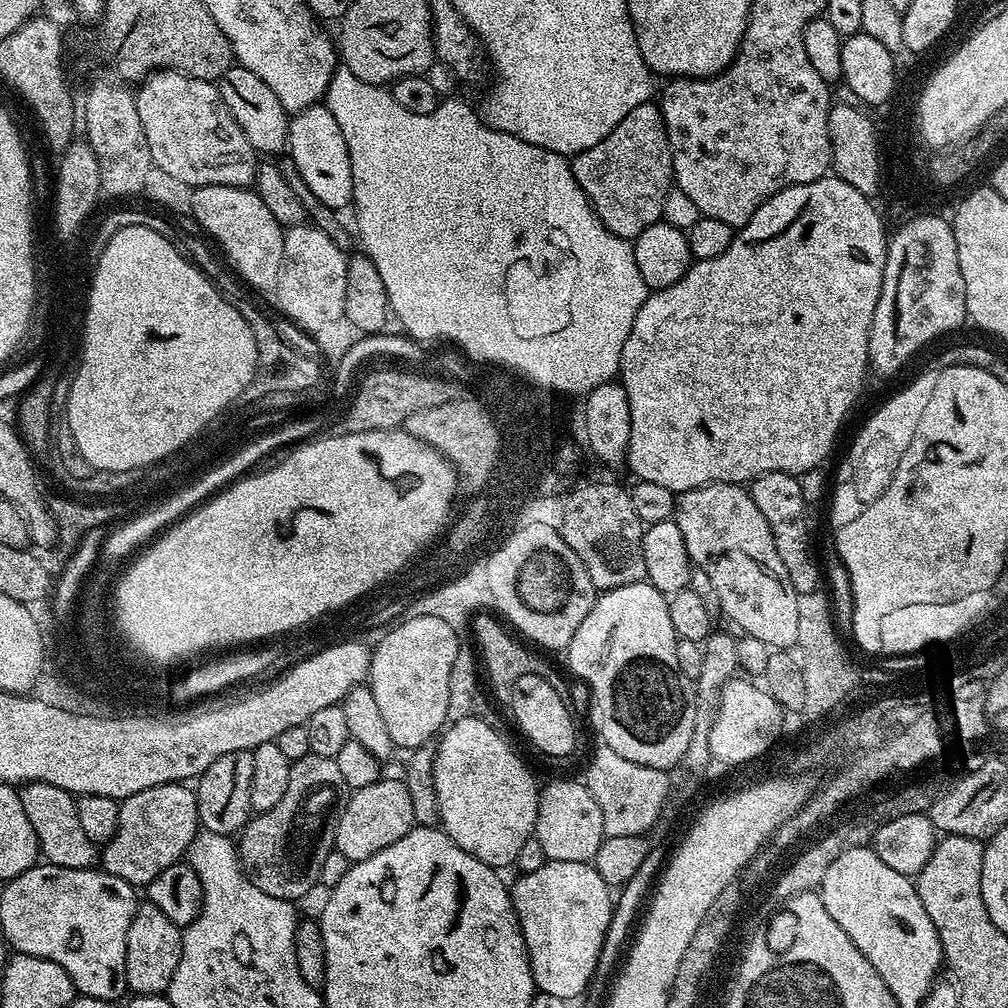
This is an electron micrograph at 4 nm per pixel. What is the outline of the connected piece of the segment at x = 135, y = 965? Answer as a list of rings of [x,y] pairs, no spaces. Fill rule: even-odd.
[[[147,902],[141,903],[130,922],[130,934],[126,934],[126,982],[128,992],[138,996],[158,996],[167,993],[170,978],[178,970],[178,958],[182,954],[182,929],[166,914],[162,914]]]

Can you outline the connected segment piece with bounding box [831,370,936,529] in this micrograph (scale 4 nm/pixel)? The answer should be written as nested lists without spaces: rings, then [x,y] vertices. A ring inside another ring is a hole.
[[[932,370],[914,377],[861,426],[836,472],[836,489],[832,492],[833,529],[846,526],[846,522],[854,522],[862,510],[874,506],[874,502],[882,498],[886,486],[890,486],[890,478],[894,478],[894,470],[898,470],[898,462],[902,462],[902,454],[906,454],[906,446],[910,446],[910,438],[914,438],[914,430],[922,419],[935,381],[936,372]]]

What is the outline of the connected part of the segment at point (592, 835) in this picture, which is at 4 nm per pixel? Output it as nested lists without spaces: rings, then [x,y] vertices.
[[[579,779],[552,780],[540,788],[538,818],[534,839],[542,846],[545,861],[582,862],[595,861],[598,846],[604,841],[602,810],[594,802],[594,794]]]

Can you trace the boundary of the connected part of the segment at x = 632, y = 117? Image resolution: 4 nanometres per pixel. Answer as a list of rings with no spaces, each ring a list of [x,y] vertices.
[[[649,102],[634,106],[598,146],[571,157],[572,173],[582,186],[592,209],[615,236],[632,242],[646,226],[661,223],[662,202],[674,186],[672,151],[660,105]]]

